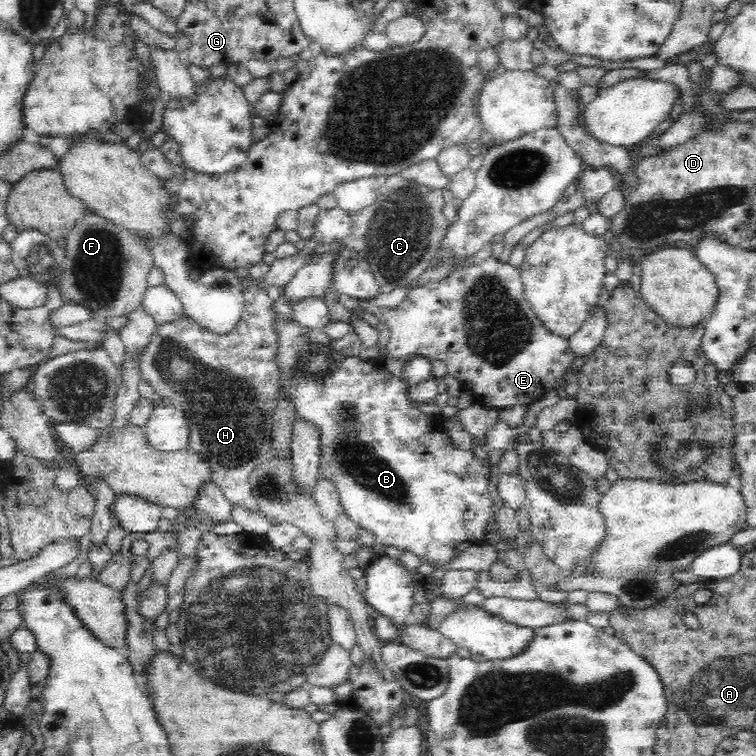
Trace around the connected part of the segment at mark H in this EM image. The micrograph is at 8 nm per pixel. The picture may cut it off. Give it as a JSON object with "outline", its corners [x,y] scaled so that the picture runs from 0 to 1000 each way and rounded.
{"outline":[[[325,378],[321,380],[321,399],[320,415],[317,415],[317,423],[312,426],[312,431],[304,437],[304,439],[296,439],[296,442],[284,442],[280,437],[276,437],[272,431],[266,431],[262,426],[255,423],[253,418],[241,410],[241,415],[230,423],[222,423],[222,426],[214,426],[208,429],[206,437],[198,442],[194,451],[179,464],[169,467],[165,466],[165,471],[179,481],[181,493],[184,495],[185,505],[190,505],[196,513],[201,513],[201,519],[206,519],[214,529],[214,534],[220,537],[229,537],[239,544],[247,546],[249,557],[251,557],[251,591],[265,599],[265,604],[270,606],[270,610],[275,610],[282,620],[280,635],[282,639],[294,649],[294,653],[307,664],[308,668],[325,672],[331,677],[343,677],[341,665],[332,652],[332,643],[328,638],[328,631],[336,623],[336,619],[351,608],[354,591],[360,590],[360,554],[358,545],[360,538],[365,532],[365,522],[368,515],[372,512],[370,503],[373,503],[373,488],[370,488],[370,444],[366,437],[366,419],[360,409],[361,397],[354,393],[351,378]]]}

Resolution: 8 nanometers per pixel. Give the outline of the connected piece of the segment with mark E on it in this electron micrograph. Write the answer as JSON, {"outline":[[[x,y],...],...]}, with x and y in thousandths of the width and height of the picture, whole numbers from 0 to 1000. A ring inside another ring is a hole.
{"outline":[[[646,339],[643,344],[638,347],[630,347],[622,349],[622,352],[607,353],[603,358],[594,362],[594,365],[586,368],[583,372],[567,372],[561,374],[560,378],[542,382],[537,394],[524,407],[507,409],[495,402],[489,402],[487,398],[480,399],[480,407],[487,410],[491,415],[500,418],[507,415],[512,422],[512,431],[519,442],[513,447],[513,452],[508,455],[508,471],[519,479],[532,479],[541,471],[558,470],[565,471],[570,476],[577,479],[587,479],[590,484],[591,495],[597,495],[603,503],[606,503],[611,517],[623,520],[627,533],[644,537],[646,540],[665,541],[671,536],[700,536],[704,532],[714,529],[722,519],[728,519],[733,513],[733,507],[738,500],[743,499],[749,492],[749,488],[759,479],[761,471],[754,466],[751,460],[751,448],[743,447],[735,442],[731,442],[728,437],[720,433],[720,429],[712,422],[704,406],[700,405],[697,394],[692,388],[692,378],[689,377],[689,368],[685,362],[685,356],[669,347],[661,347],[655,339]]]}

